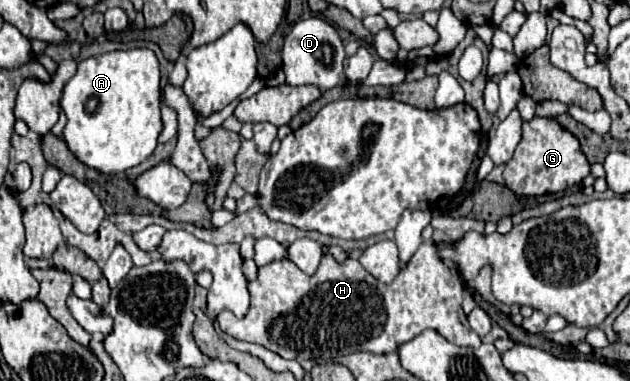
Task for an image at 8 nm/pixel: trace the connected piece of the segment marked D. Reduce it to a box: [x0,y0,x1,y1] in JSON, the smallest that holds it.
[283,16,345,90]

